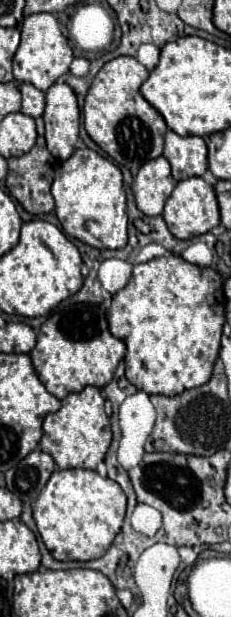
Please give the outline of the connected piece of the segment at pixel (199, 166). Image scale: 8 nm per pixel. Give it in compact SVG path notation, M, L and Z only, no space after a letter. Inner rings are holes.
M167 130L163 156L169 160L175 180L203 176L207 170L207 144L201 136L177 136Z

